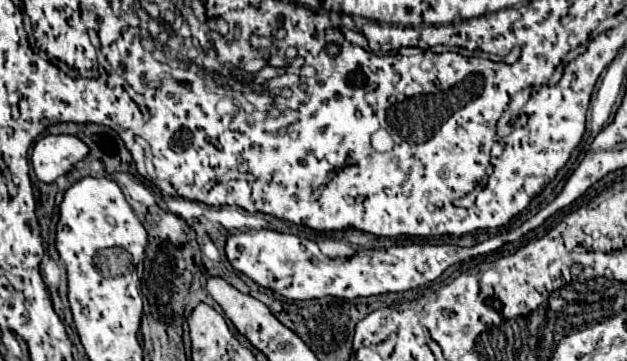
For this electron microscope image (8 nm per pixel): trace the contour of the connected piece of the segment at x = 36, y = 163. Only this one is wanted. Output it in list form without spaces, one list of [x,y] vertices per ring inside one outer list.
[[[44,135],[32,149],[32,167],[40,181],[52,183],[88,155],[88,147],[74,135]]]

